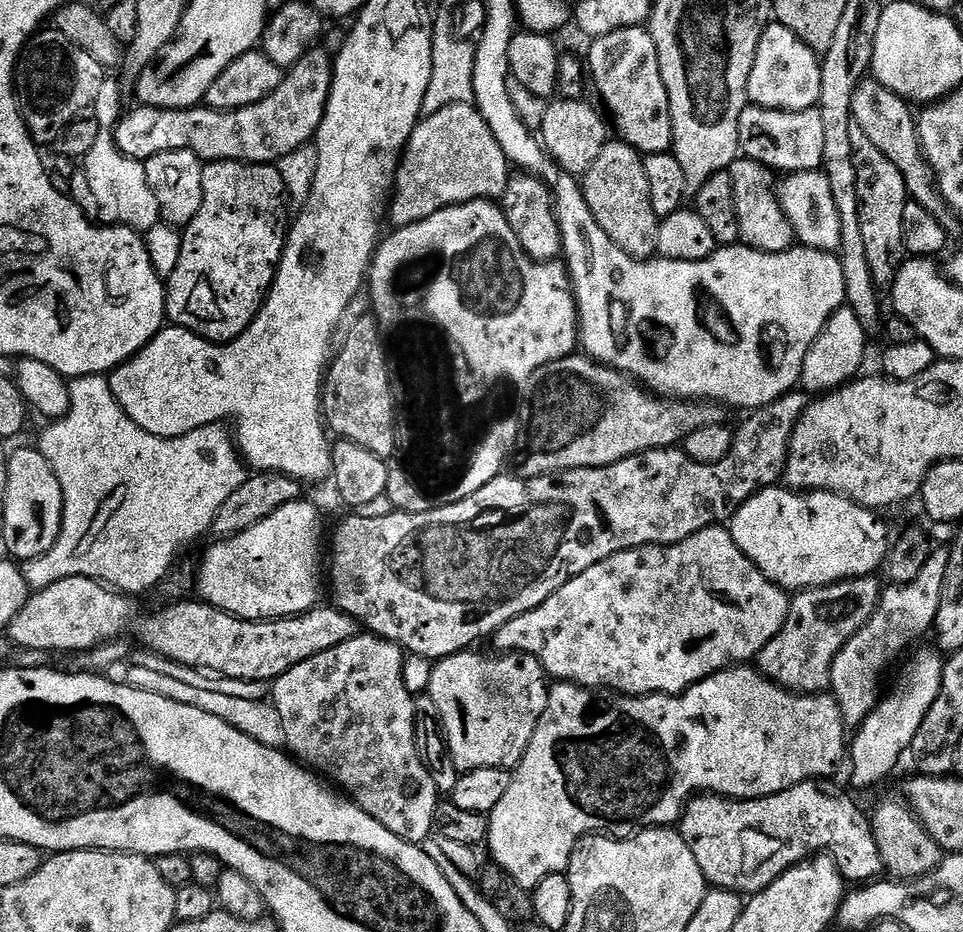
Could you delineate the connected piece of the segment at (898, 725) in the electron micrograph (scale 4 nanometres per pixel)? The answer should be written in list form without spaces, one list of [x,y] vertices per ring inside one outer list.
[[[935,647],[924,648],[904,669],[900,672],[900,677],[896,680],[896,685],[892,688],[892,693],[885,695],[880,703],[876,705],[875,711],[871,713],[860,725],[858,733],[850,744],[850,764],[852,760],[852,784],[856,788],[872,788],[875,784],[880,784],[892,771],[897,767],[901,767],[904,759],[904,752],[910,746],[910,742],[914,742],[914,734],[918,734],[918,730],[922,726],[922,722],[926,718],[926,714],[930,710],[930,706],[934,706],[934,702],[940,693],[940,687],[944,681],[945,657],[941,655]]]

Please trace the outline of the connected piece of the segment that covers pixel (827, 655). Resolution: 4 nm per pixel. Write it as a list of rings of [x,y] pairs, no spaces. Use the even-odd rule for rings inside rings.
[[[875,575],[859,576],[853,580],[840,580],[836,584],[807,588],[804,592],[795,593],[788,605],[788,617],[783,630],[756,655],[755,667],[767,680],[772,680],[781,688],[787,688],[789,692],[827,693],[832,687],[832,663],[835,662],[836,655],[850,642],[850,638],[854,638],[854,634],[858,634],[858,630],[862,630],[862,626],[866,626],[866,622],[870,622],[880,604],[882,584],[876,579]]]

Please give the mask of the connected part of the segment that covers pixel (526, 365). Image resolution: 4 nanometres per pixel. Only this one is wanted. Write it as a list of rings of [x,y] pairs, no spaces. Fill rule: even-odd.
[[[475,200],[465,204],[455,204],[449,208],[430,214],[417,224],[396,228],[393,236],[381,239],[372,266],[366,277],[376,294],[389,292],[393,271],[405,261],[424,253],[442,252],[445,257],[444,273],[432,289],[428,308],[441,324],[449,328],[451,343],[462,349],[465,362],[470,362],[480,375],[511,376],[513,380],[524,381],[540,368],[573,355],[581,343],[580,312],[576,309],[576,293],[572,290],[572,277],[563,263],[540,263],[532,260],[518,242],[518,234],[510,230],[504,209],[491,200]]]

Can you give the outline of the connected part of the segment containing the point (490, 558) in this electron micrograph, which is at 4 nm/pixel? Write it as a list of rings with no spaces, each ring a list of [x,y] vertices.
[[[793,390],[788,392],[785,396],[780,396],[774,402],[770,402],[766,406],[762,406],[761,408],[755,409],[751,413],[752,416],[749,418],[748,421],[745,422],[744,425],[741,426],[739,429],[738,427],[735,429],[734,435],[732,437],[732,449],[730,450],[730,454],[726,458],[722,458],[722,462],[714,462],[713,464],[699,464],[698,462],[694,462],[683,452],[679,447],[673,446],[671,448],[655,448],[654,450],[650,450],[649,452],[643,452],[642,454],[638,454],[637,456],[631,456],[630,458],[626,458],[622,462],[618,462],[617,464],[611,464],[610,466],[606,466],[605,468],[575,468],[574,470],[570,470],[569,472],[558,472],[554,476],[533,476],[531,478],[521,478],[519,475],[513,474],[513,476],[508,476],[509,474],[501,474],[493,478],[490,482],[486,482],[486,486],[482,487],[482,490],[478,490],[478,494],[470,495],[470,498],[464,498],[460,502],[456,502],[453,505],[442,505],[442,506],[433,506],[429,512],[423,512],[422,514],[410,514],[409,512],[398,512],[394,511],[390,514],[386,514],[385,517],[380,518],[364,518],[359,514],[348,514],[352,516],[348,516],[345,518],[344,521],[341,522],[340,525],[336,528],[336,533],[331,533],[330,536],[330,544],[332,540],[332,600],[331,603],[335,605],[335,607],[339,608],[340,611],[345,612],[350,618],[354,618],[356,620],[357,625],[361,629],[367,630],[371,635],[378,636],[382,640],[388,640],[391,644],[397,644],[399,648],[403,648],[405,653],[414,655],[414,656],[421,656],[422,658],[426,658],[427,660],[431,660],[433,662],[439,662],[444,660],[448,656],[453,656],[454,654],[458,654],[459,652],[463,652],[465,650],[471,649],[473,647],[472,644],[475,640],[480,640],[485,636],[485,638],[491,637],[497,630],[500,629],[501,626],[510,622],[514,618],[518,618],[518,614],[526,614],[530,610],[534,610],[538,606],[542,606],[542,602],[546,602],[546,598],[550,598],[550,594],[554,594],[557,590],[559,590],[562,586],[566,586],[566,582],[570,582],[573,580],[578,574],[582,574],[586,570],[590,570],[590,566],[594,566],[598,562],[602,562],[606,558],[610,558],[614,554],[618,554],[619,552],[625,552],[626,550],[630,550],[631,548],[641,548],[642,546],[646,546],[647,544],[677,544],[678,542],[682,542],[686,538],[690,538],[694,534],[698,534],[698,530],[702,530],[703,528],[711,528],[713,526],[720,526],[723,525],[725,522],[731,521],[732,515],[736,513],[740,507],[742,507],[745,502],[749,500],[750,497],[753,496],[756,492],[761,492],[763,488],[770,488],[781,483],[782,477],[784,475],[784,467],[786,466],[786,462],[788,461],[788,447],[790,446],[790,442],[792,441],[792,435],[794,434],[794,430],[796,429],[796,424],[800,420],[800,416],[802,415],[805,410],[807,410],[809,406],[810,400],[807,395],[803,391],[800,390]]]

